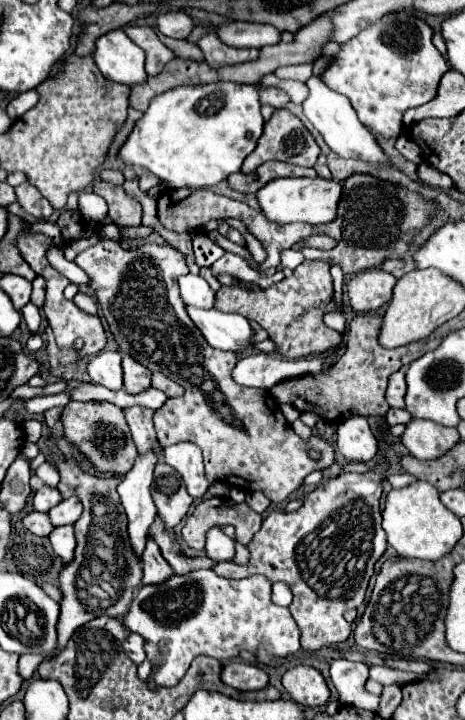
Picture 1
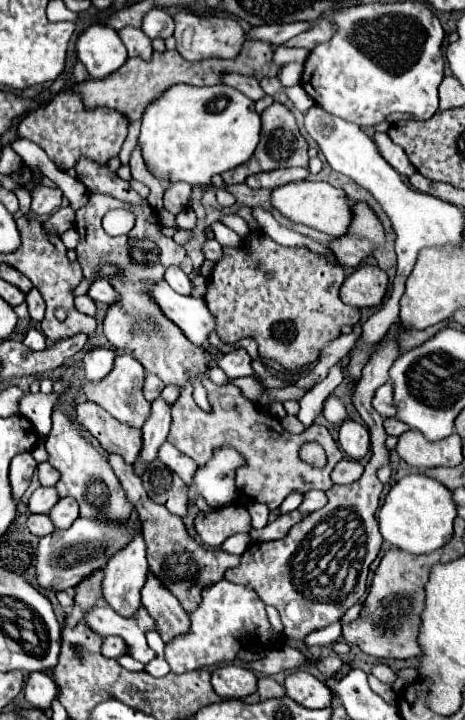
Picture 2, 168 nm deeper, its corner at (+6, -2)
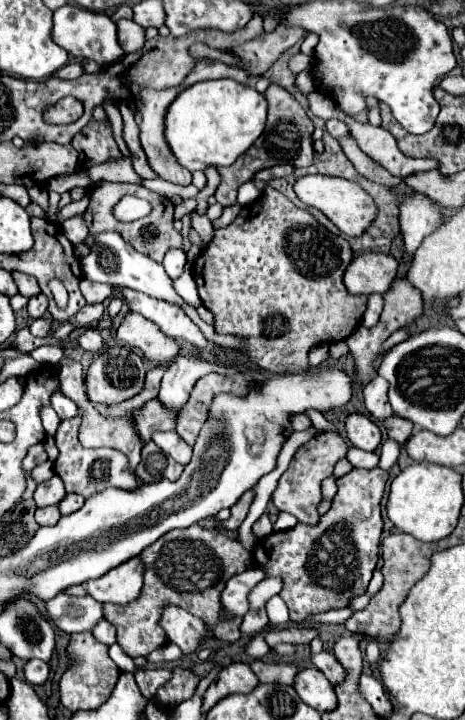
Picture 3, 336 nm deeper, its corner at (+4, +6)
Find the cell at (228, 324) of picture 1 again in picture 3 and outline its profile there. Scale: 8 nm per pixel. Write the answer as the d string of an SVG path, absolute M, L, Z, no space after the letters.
M104 232L98 234L94 248L90 250L90 254L86 258L82 258L82 274L84 278L92 280L92 282L104 282L104 284L120 284L138 292L144 292L152 298L164 300L168 304L174 304L178 308L184 308L186 302L178 296L178 292L174 290L174 284L170 280L170 276L166 274L164 266L154 262L152 258L136 252L128 242L124 242L120 238L120 234L116 232Z

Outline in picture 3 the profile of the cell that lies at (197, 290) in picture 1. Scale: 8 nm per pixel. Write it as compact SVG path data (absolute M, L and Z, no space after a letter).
M178 248L168 250L162 264L164 264L166 274L170 278L178 278L184 272L184 266L186 266L186 252L184 250L178 250Z

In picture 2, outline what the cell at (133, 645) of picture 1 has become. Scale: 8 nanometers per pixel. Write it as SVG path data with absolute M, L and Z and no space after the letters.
M106 636L102 642L102 654L106 658L118 658L118 656L126 654L126 642L118 636Z

